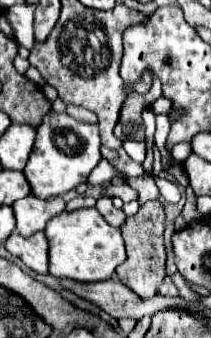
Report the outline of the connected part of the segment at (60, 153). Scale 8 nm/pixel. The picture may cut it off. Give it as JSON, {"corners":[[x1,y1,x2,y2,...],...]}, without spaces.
{"corners":[[50,110,42,124,36,128,36,142,30,152,28,164,22,170,32,194,38,198,50,198,60,196,78,184,86,182,90,172,98,166,98,162,104,158,100,152,100,134,96,124,86,124,76,118,72,118,66,112,54,112]]}

